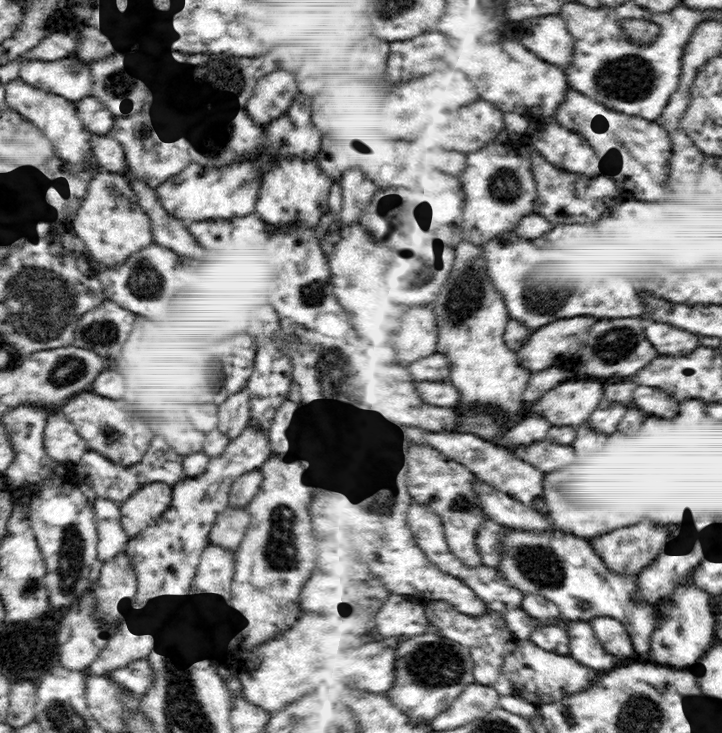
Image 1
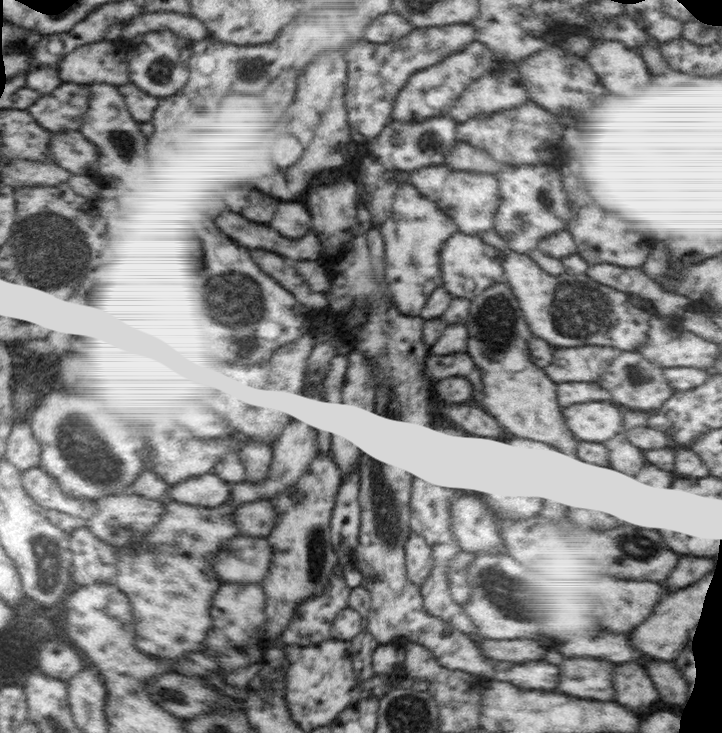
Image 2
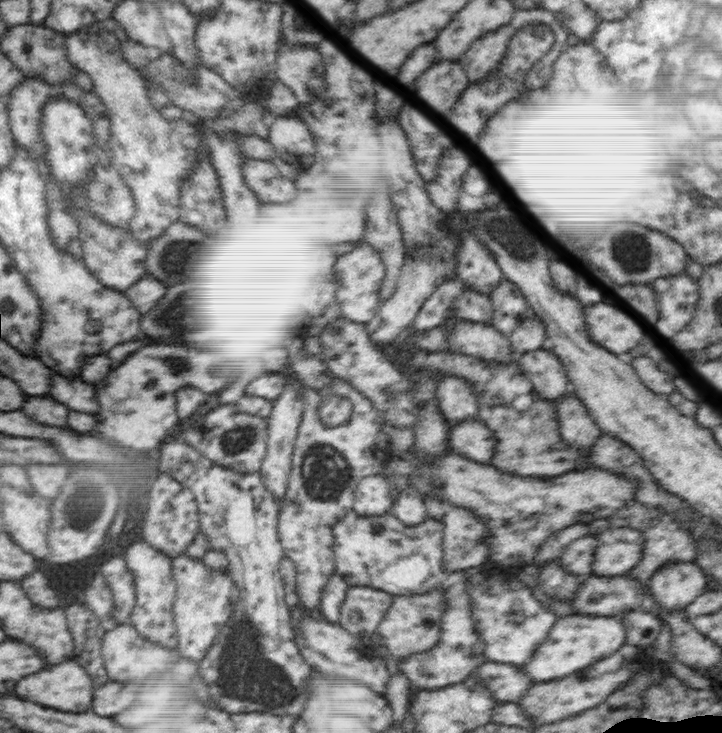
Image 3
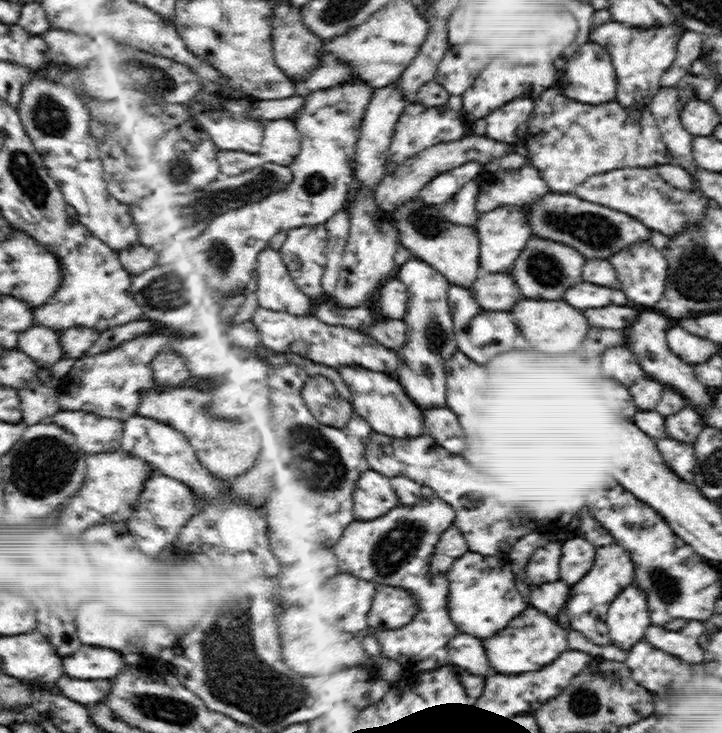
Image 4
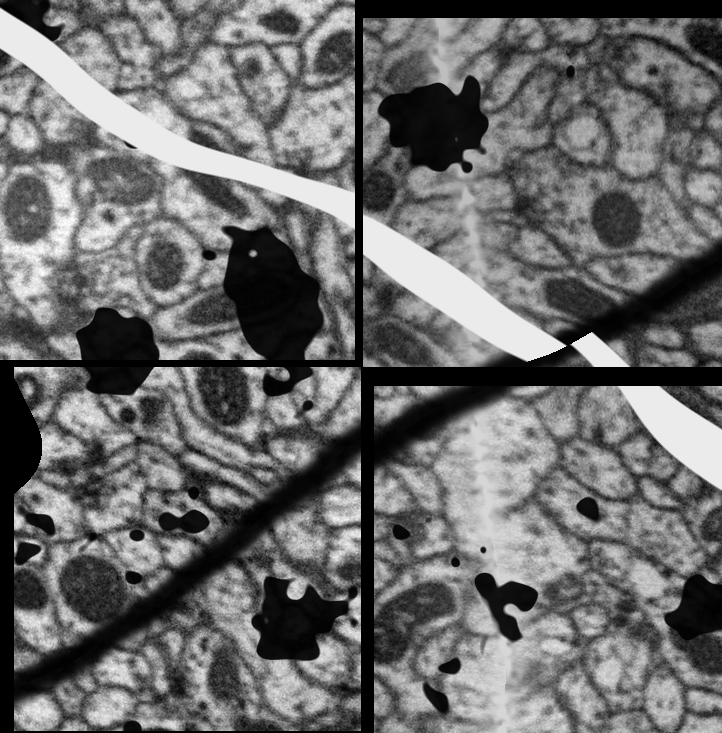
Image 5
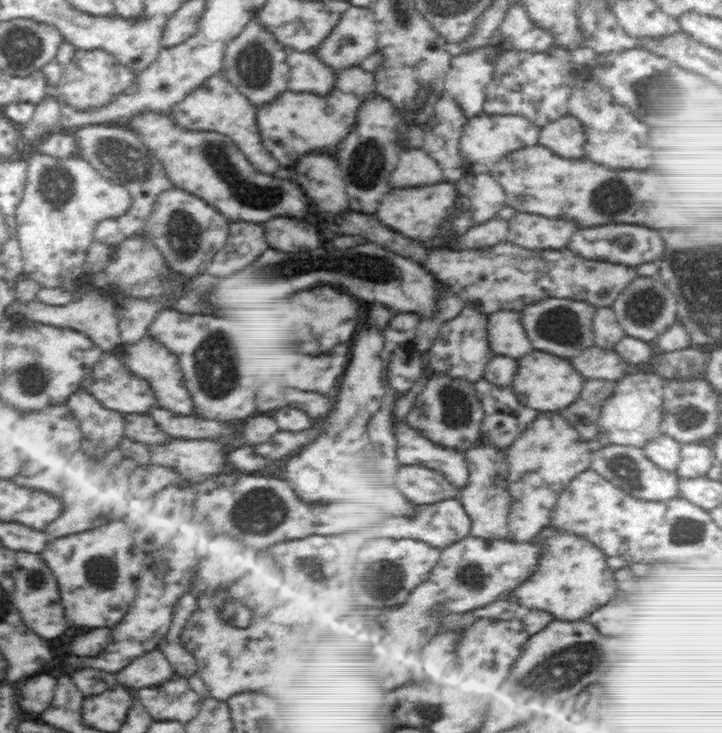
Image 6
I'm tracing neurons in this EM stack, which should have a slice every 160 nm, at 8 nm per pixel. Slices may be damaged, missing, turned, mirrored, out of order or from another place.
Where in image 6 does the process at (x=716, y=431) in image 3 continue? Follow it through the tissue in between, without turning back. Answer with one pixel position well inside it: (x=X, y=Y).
(x=677, y=531)

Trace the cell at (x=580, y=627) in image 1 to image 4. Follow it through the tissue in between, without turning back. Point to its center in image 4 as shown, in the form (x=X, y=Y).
(x=577, y=558)

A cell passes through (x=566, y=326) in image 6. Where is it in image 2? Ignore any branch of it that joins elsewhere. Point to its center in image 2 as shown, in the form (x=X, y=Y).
(x=584, y=364)

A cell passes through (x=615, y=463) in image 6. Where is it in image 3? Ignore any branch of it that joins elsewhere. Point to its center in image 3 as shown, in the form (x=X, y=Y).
(x=651, y=377)

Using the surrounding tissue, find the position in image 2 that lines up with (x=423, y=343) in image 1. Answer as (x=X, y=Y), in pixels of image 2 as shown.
(x=466, y=331)

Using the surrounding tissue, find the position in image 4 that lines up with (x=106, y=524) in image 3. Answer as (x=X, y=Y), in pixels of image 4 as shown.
(x=63, y=487)

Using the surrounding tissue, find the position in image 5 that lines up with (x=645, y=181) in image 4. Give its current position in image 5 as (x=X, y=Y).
(x=666, y=260)

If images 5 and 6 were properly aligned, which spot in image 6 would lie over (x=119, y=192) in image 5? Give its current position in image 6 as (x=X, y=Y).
(x=141, y=175)

